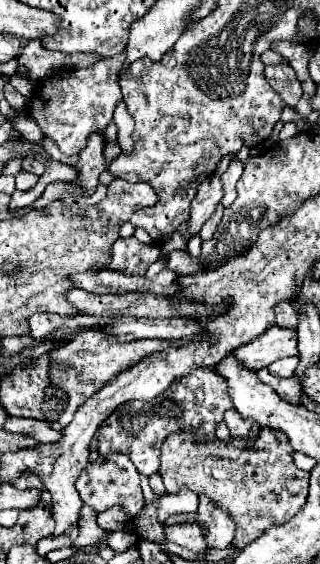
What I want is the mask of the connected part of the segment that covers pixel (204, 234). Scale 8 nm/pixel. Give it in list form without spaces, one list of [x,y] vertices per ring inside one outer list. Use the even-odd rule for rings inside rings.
[[[219,204],[219,206],[215,208],[215,214],[213,214],[205,224],[203,224],[203,230],[199,232],[199,236],[201,236],[201,238],[211,238],[213,232],[217,230],[219,222],[221,222],[221,216],[223,216],[223,206]]]

